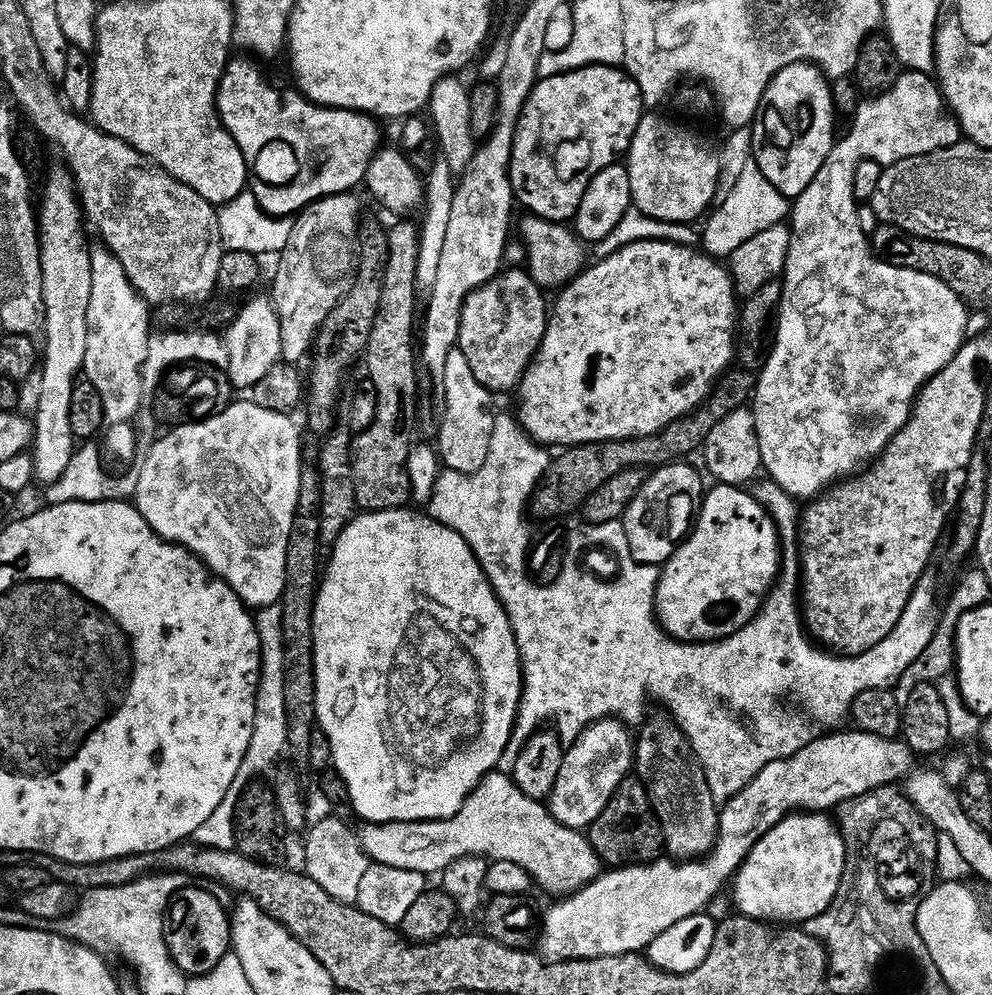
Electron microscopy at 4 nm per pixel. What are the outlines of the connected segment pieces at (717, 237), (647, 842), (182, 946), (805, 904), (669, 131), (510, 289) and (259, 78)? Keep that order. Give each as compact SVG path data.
M749 162L745 165L741 178L732 192L727 193L724 206L718 211L713 211L707 217L708 225L704 228L703 251L713 258L731 258L732 255L746 246L752 238L758 237L763 232L772 228L781 227L790 216L789 197L771 184L762 174L762 170L755 164Z
M640 784L625 786L620 789L611 808L604 817L593 824L590 839L597 854L605 865L619 870L629 866L651 866L661 859L665 851L664 831L660 829L660 820L652 810L652 801L647 787Z
M192 886L175 897L166 924L168 949L180 971L189 978L206 976L215 972L230 954L232 948L232 922L229 909L220 905L220 900L204 886Z
M796 814L791 817L779 830L771 836L764 837L757 844L755 850L744 861L744 865L734 877L734 888L736 884L736 908L741 917L749 920L763 922L769 926L804 926L807 920L816 920L819 916L824 916L832 908L832 903L840 896L840 887L844 884L844 871L849 871L850 855L848 852L848 842L844 839L844 833L840 830L835 819L824 814Z
M650 112L640 120L626 157L633 205L658 222L688 224L703 219L721 189L721 151L705 144L692 131L656 115L660 114Z
M508 271L487 284L479 294L472 296L461 318L458 351L466 354L466 362L470 362L470 370L474 370L474 378L478 378L478 382L482 382L482 386L486 386L493 394L515 393L519 389L533 361L537 358L550 319L550 304L544 301L545 289L541 288L527 271Z
M247 59L229 60L216 95L216 110L224 129L232 135L238 150L242 150L244 161L248 163L250 191L256 195L260 209L275 218L292 218L310 202L352 192L359 184L361 187L368 167L382 148L380 128L376 125L379 123L365 113L349 112L347 108L322 108L296 90L279 92L270 81L264 80L260 64L255 59Z

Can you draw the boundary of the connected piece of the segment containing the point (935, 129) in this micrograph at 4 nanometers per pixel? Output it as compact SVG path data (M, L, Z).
M905 71L891 92L865 101L852 120L848 137L845 140L843 137L832 149L823 168L828 172L828 208L852 208L852 212L860 208L860 201L854 194L854 176L862 162L874 162L888 170L891 164L903 165L947 153L944 152L947 148L962 140L960 125L956 123L939 83L931 75Z

